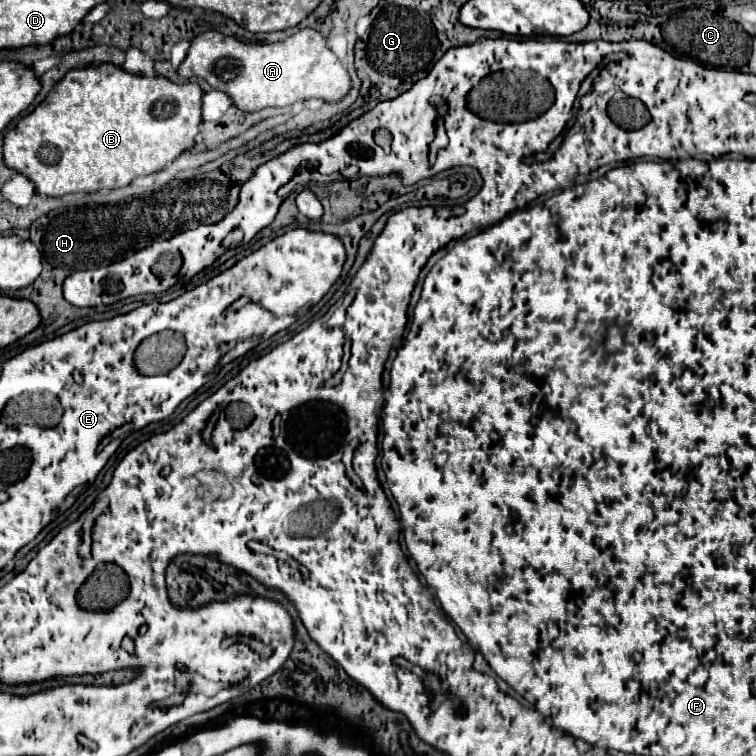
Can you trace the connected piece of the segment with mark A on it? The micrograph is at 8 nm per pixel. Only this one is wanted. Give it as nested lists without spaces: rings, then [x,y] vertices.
[[[302,29],[280,43],[242,43],[234,37],[228,37],[220,31],[204,31],[198,37],[192,39],[190,51],[182,65],[178,67],[180,77],[202,77],[208,81],[212,89],[224,91],[234,99],[234,105],[242,111],[260,111],[264,107],[288,107],[300,99],[324,99],[324,101],[340,101],[350,89],[352,81],[344,67],[344,63],[336,57],[336,53],[326,45],[326,39],[322,33],[314,29]]]

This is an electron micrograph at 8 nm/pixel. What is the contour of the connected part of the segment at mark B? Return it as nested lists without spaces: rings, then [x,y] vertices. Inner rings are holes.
[[[100,63],[100,65],[90,65],[90,67],[80,67],[80,69],[72,69],[66,73],[66,77],[48,93],[48,97],[26,117],[22,117],[16,127],[12,131],[6,133],[4,137],[4,163],[18,171],[24,173],[26,177],[30,177],[30,181],[34,181],[34,185],[38,187],[40,195],[46,197],[62,197],[68,193],[82,193],[82,191],[98,191],[98,189],[118,189],[118,187],[126,187],[134,177],[140,175],[150,175],[156,173],[160,169],[164,169],[168,163],[172,163],[180,153],[188,151],[194,147],[194,137],[198,133],[198,127],[202,123],[202,87],[198,83],[172,83],[162,75],[156,77],[144,77],[144,75],[130,75],[128,71],[124,71],[122,67],[116,67],[112,63]]]

